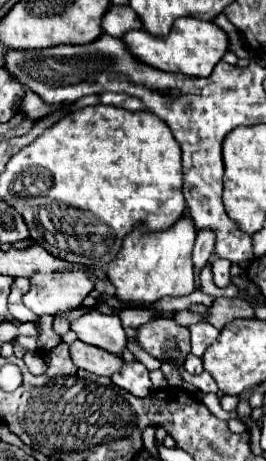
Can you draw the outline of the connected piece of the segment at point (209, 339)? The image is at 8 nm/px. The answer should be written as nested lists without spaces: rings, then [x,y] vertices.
[[[206,320],[196,322],[196,324],[190,324],[188,330],[190,330],[192,354],[194,356],[202,356],[204,350],[218,338],[218,330],[210,322],[206,322]]]

